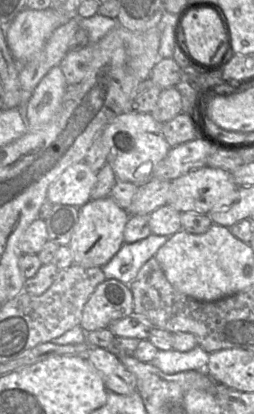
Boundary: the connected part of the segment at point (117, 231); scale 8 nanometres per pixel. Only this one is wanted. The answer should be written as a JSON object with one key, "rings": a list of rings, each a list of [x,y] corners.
{"rings":[[[110,196],[90,200],[79,208],[78,222],[68,244],[74,264],[85,268],[103,267],[122,247],[124,229],[130,218],[126,209],[120,207]]]}

